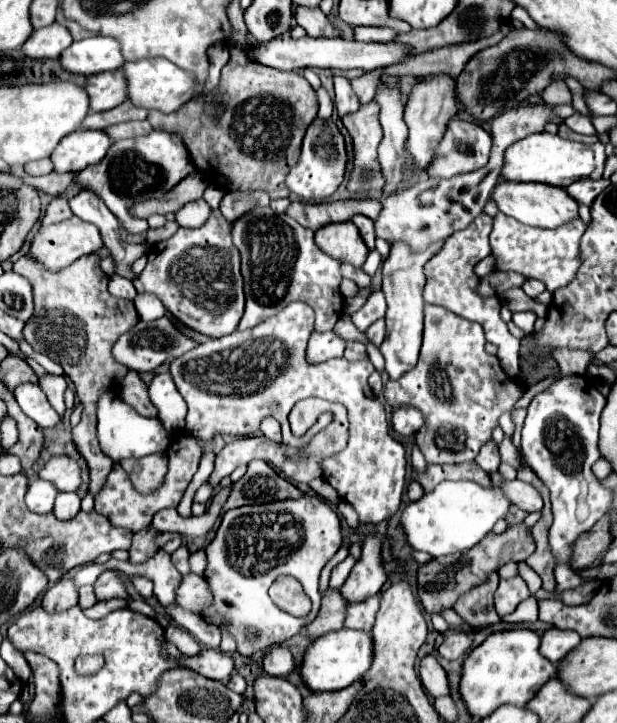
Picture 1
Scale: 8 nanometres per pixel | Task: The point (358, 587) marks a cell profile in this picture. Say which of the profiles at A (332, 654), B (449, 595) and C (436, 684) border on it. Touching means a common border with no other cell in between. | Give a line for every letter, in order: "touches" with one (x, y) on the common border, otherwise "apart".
A: apart
B: apart
C: apart

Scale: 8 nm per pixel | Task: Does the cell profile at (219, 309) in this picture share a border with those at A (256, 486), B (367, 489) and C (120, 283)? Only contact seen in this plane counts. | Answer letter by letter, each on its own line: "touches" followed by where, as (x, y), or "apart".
A: apart
B: touches (223, 335)
C: touches (134, 286)

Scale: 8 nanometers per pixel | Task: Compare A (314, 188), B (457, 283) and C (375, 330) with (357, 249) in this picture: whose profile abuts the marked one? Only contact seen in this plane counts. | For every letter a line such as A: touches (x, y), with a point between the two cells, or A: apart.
A: apart
B: apart
C: apart

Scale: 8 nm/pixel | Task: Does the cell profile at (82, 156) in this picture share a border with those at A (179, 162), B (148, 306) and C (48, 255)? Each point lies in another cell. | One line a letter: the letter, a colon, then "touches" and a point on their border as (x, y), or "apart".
A: touches (97, 162)
B: apart
C: apart

